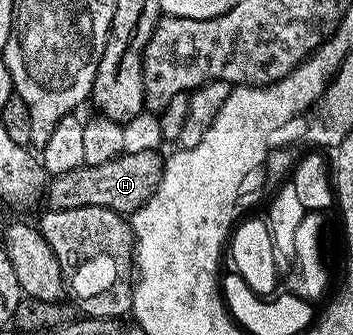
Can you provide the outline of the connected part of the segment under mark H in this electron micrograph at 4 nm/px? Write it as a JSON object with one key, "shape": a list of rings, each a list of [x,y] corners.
{"shape":[[[158,151],[131,155],[123,153],[112,161],[104,161],[104,165],[78,167],[72,173],[55,175],[46,184],[45,206],[52,211],[73,207],[103,207],[129,217],[154,196],[154,190],[162,179],[163,162],[163,156]]]}

